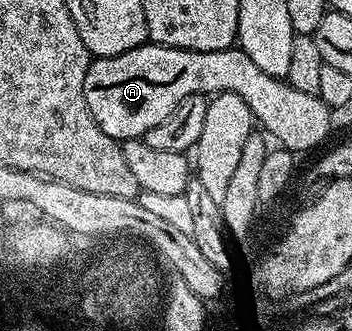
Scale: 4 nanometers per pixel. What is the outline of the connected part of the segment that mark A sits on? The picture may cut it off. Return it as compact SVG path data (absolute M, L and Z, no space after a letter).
M145 43L122 55L89 60L84 84L90 115L94 115L106 135L121 143L143 138L146 131L158 127L191 93L233 93L238 99L246 99L246 107L250 107L259 128L293 155L318 148L332 129L333 110L320 97L298 91L287 80L271 77L239 47L199 53Z

